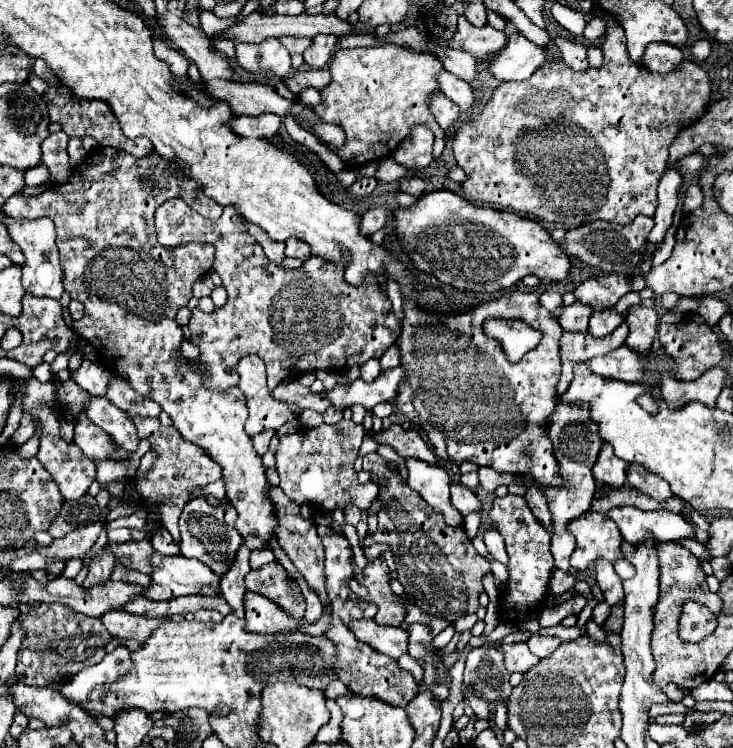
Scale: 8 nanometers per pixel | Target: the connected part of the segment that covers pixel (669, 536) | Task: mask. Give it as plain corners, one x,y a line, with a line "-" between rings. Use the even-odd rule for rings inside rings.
624,506
624,508
608,510
606,516
616,522
622,538
628,544
642,542
648,532
652,532
652,536
658,542
694,538
692,526
680,514
674,514
668,510
644,512
644,510
632,508
632,506

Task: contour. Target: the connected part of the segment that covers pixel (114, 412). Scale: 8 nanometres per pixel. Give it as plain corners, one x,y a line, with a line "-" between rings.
92,396
86,402
84,412
90,418
90,422
94,422
104,432
108,432
116,440
118,446
122,446
128,452
136,452
136,448
138,448
138,436
136,436
134,424
126,416
126,412
122,412
120,408
116,408
108,398
96,398
96,396

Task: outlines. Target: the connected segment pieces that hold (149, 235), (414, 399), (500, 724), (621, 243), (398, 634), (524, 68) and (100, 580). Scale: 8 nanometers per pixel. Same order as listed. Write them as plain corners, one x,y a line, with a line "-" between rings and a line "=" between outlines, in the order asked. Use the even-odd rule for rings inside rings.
100,148
100,150
96,150
96,152
90,154
90,160
88,160
88,156
86,156
86,160
72,170
72,174
70,174
70,178
68,178
66,184
52,186
52,188
48,188
44,194
40,194
40,196
36,196
36,198
26,198
26,196
22,196
22,194
14,194
14,196
4,204
4,212
6,212
8,216
14,216
16,220
20,220
20,218
34,220
34,218
46,216
46,218
50,218
50,220
54,222
56,234
58,234
58,236
56,236
56,246
58,246
58,252
60,252
60,264
62,264
62,272
64,272
64,290
70,294
72,300
82,302
82,304
84,304
84,312
86,312
86,316
84,316
82,320
74,322
72,330
74,330
78,336
86,338
90,344
96,346
96,350
98,350
98,354
100,354
100,362
102,362
108,370
112,370
112,372
116,372
118,376
122,376
138,394
142,394
142,396
154,400
154,402
158,402
158,404
162,406
162,410
172,418
174,426
176,426
178,432
184,436
184,440
188,440
188,442
200,446
206,454
210,454
210,458
212,458
216,464
220,464
220,468
222,468
222,480
224,480
224,484
226,484
226,498
228,498
228,502
230,502
230,504
236,508
236,512
238,512
238,520
236,520
234,528
238,530
238,534
240,534
242,540
246,542
246,548
252,548
252,550
266,550
266,548
270,548
270,550
272,550
270,540
276,538
276,530
278,530
276,506
274,506
272,500
268,498
270,482
268,482
268,478
266,478
266,468
264,468
264,464
262,464
262,458
256,454
256,450
254,450
254,446
252,446
252,438
250,438
250,436
246,434
246,430
244,430
244,422
246,422
246,418
248,418
246,398
244,398
244,394
240,392
238,386
228,388
226,392
206,390
206,386
202,386
202,368
192,366
192,364
198,364
198,360
188,360
188,358
180,356
182,328
176,324
176,312
178,312
182,306
186,306
188,300
192,298
192,286
194,286
194,282
196,282
198,278
202,278
202,276
212,268
212,264
214,264
214,248
212,248
209,243
199,242
191,242
187,243
187,245
175,248
162,248
162,244
158,244
158,240
156,240
156,230
154,230
154,212
156,212
156,208
158,208
164,200
170,200
170,198
182,198
184,202
188,202
188,206
190,206
192,210
196,210
198,214
204,214
204,216
210,218
210,220
220,218
220,214
222,214
222,210
224,210
220,204
216,204
214,200
210,200
210,198
204,194
204,190
198,186
198,182
194,182
192,178
188,178
188,176
176,166
176,162
164,160
164,158
158,156
158,154
152,154
152,156
146,156
146,158
134,158
134,156
130,156
130,154
126,154
126,152
116,152
114,148
=
514,292
508,298
504,296
500,300
476,304
474,308
454,316
428,312
406,298
402,298
402,306
402,334
398,336
396,346
400,348
400,364
406,368
406,380
402,382
402,388
398,388
394,404
416,426
422,426
434,454
448,462
460,464
468,460
478,466
490,466
498,472
532,472
534,480
542,486
564,486
564,480
558,476
552,444
546,436
546,420
556,406
554,386
560,378
558,342
562,328
558,320
540,304
538,294
-
486,318
522,320
540,330
542,340
538,348
530,350
518,364
510,364
502,356
502,346
498,346
498,340
488,340
482,332
-
438,320
450,320
450,336
454,336
454,340
450,340
450,352
446,352
442,368
426,372
426,368
422,368
422,360
426,360
430,352
446,348
446,340
438,340
438,336
442,336
442,324
438,324
-
442,396
450,400
450,412
458,408
458,436
454,436
446,424
426,420
426,404
442,404
=
496,702
496,706
494,706
494,724
496,724
496,728
506,730
507,712
504,702
=
636,216
634,222
628,226
608,224
608,222
590,222
590,224
584,224
582,228
574,228
566,232
566,254
592,268
600,268
614,274
628,274
642,262
640,246
646,242
652,226
654,226
654,220
648,216
=
352,620
348,628
354,632
356,640
366,642
374,650
390,658
400,658
402,654
406,654
408,634
402,628
380,626
374,620
=
516,32
508,38
508,44
494,58
490,58
488,64
484,64
484,70
502,82
522,82
544,62
546,52
=
100,550
98,556
94,556
94,560
90,564
90,572
88,572
86,580
84,580
84,588
94,586
94,584
106,584
110,580
112,570
114,570
112,554
108,554
106,550

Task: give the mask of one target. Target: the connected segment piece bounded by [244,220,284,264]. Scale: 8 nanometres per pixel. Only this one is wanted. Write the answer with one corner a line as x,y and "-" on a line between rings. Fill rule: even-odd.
244,220
244,224
246,224
248,232
250,232
250,234
252,234
260,244
262,244
264,254
266,254
272,262
280,264
280,262
282,262
282,258
284,258
284,242
272,242
272,240
266,236
266,232
262,232
262,228
258,228
258,226
250,224
248,220

